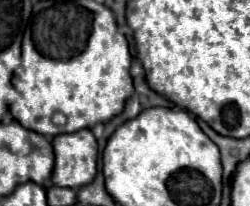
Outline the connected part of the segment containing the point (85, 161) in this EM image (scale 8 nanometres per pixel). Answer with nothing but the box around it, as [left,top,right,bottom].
[52,129,98,189]

